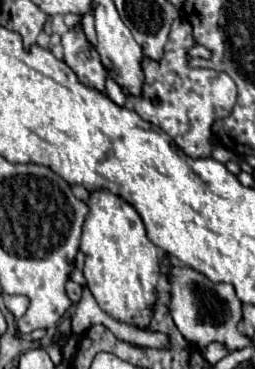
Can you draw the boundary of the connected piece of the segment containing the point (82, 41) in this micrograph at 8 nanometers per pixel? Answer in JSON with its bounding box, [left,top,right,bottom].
[61,26,107,92]

